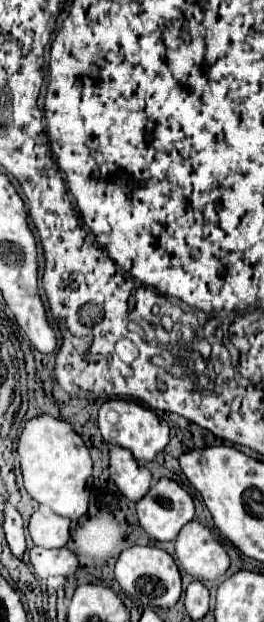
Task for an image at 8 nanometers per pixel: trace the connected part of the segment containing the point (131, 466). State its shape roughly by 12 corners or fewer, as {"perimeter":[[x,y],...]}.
{"perimeter":[[109,448],[111,480],[129,500],[147,494],[151,472],[127,448]]}

